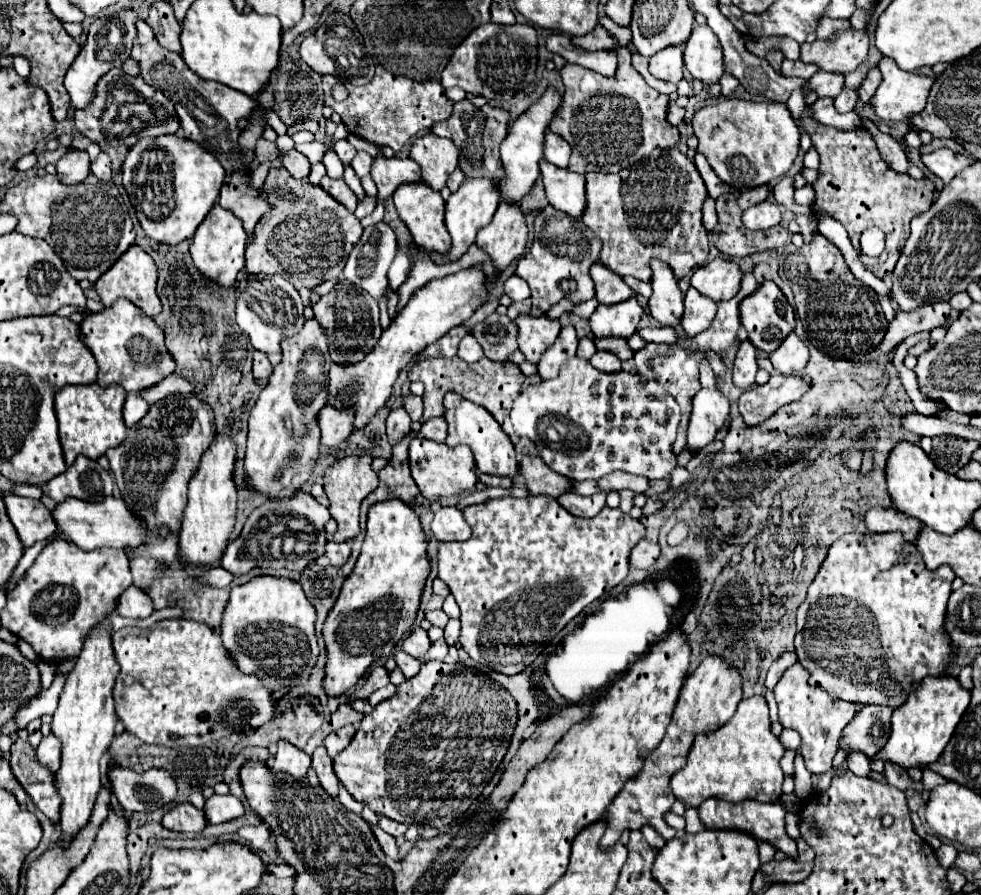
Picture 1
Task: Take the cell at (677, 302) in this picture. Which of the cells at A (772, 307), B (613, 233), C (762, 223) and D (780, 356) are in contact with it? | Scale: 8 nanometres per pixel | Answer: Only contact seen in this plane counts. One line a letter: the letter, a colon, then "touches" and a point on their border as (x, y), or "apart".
A: apart
B: touches (665, 263)
C: apart
D: apart

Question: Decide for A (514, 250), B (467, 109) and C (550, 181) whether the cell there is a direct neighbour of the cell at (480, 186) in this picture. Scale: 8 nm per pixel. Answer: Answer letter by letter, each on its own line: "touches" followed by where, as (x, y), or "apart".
A: touches (488, 223)
B: touches (482, 177)
C: apart

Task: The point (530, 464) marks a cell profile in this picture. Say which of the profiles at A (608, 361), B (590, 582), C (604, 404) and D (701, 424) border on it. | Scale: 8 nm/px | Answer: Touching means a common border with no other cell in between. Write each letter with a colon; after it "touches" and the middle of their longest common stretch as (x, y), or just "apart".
A: apart
B: touches (545, 494)
C: touches (552, 469)
D: apart

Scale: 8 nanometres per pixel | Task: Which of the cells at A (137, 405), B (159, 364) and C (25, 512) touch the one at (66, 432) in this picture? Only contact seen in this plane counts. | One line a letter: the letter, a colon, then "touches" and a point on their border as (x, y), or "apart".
A: touches (122, 412)
B: touches (111, 384)
C: apart

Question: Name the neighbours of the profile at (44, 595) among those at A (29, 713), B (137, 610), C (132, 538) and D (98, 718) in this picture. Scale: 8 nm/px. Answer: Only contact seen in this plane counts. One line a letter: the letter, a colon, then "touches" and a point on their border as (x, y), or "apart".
A: touches (66, 658)
B: touches (119, 595)
C: touches (95, 548)
D: touches (88, 634)

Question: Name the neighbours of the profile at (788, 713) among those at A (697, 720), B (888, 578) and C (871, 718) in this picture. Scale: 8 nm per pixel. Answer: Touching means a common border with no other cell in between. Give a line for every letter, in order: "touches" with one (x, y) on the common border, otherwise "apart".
A: apart
B: touches (822, 687)
C: touches (845, 726)

